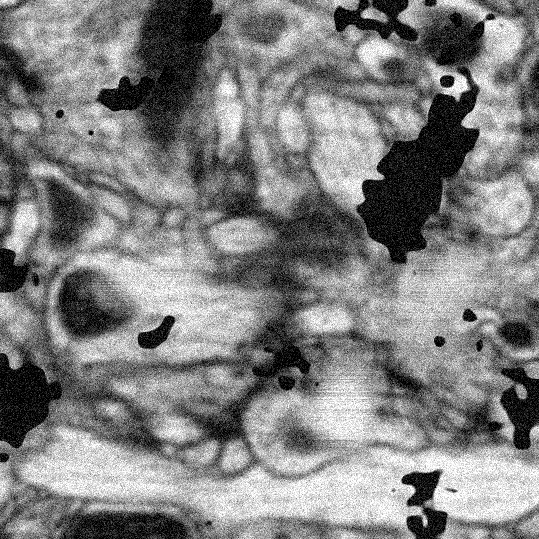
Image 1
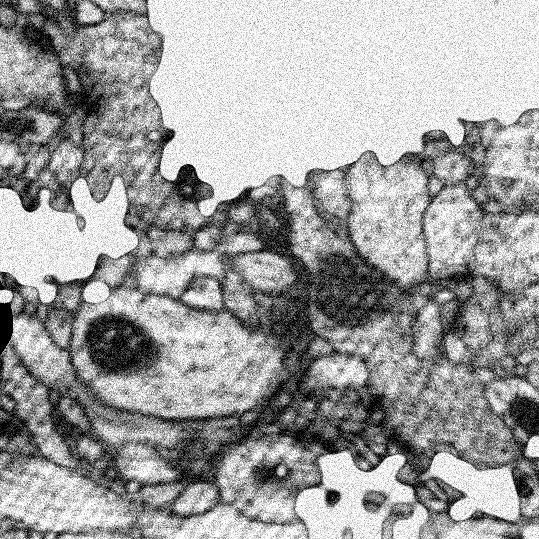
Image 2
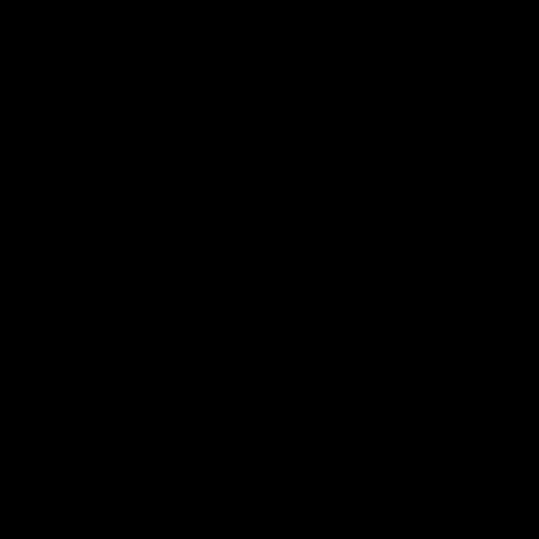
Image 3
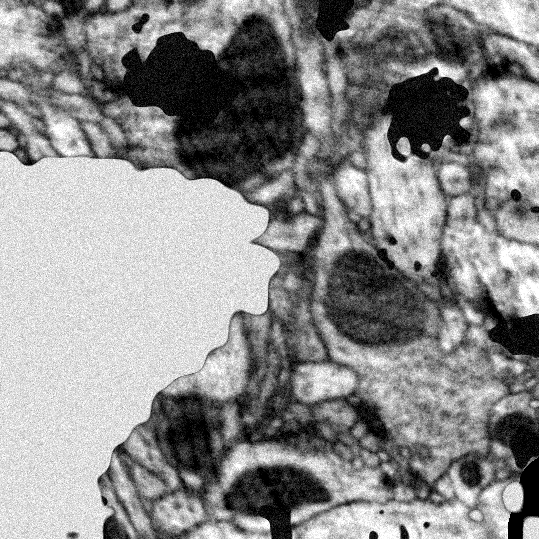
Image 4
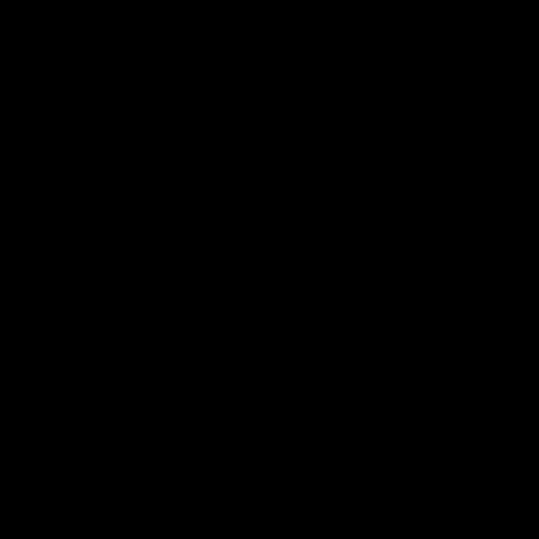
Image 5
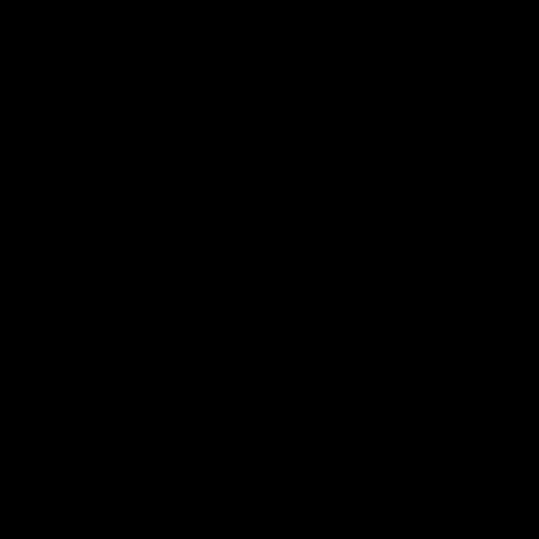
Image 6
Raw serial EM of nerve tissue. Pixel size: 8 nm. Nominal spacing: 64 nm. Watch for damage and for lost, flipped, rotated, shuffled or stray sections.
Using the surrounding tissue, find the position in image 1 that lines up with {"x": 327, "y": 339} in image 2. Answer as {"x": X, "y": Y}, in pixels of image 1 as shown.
{"x": 308, "y": 289}

